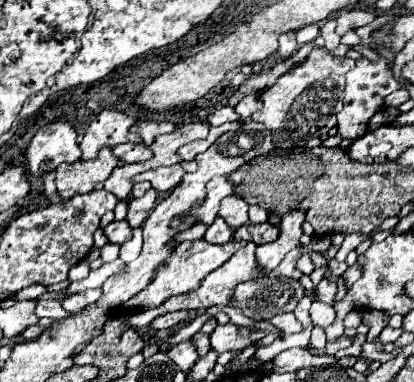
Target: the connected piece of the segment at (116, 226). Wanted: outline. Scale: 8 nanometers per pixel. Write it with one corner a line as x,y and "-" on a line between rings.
113,221
111,225
107,225
105,227
105,235
107,235
107,239
111,241
111,243
125,243
125,241
129,241
131,239
131,227
129,227
129,223
125,223
125,221

